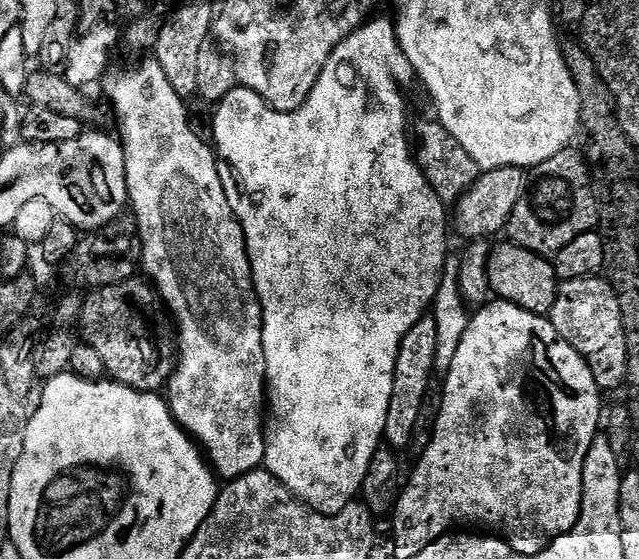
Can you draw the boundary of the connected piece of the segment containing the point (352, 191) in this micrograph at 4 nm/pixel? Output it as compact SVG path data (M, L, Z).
M390 16L379 17L376 21L368 20L354 30L332 51L316 86L299 110L292 113L277 111L267 105L261 95L242 87L231 89L229 95L225 95L214 106L215 159L219 163L221 183L225 187L229 207L233 207L245 231L247 254L251 260L251 278L263 312L263 346L267 368L265 401L269 406L269 416L265 421L263 465L293 496L298 497L310 509L316 509L318 513L340 513L350 501L360 496L370 461L381 449L381 442L384 440L383 428L389 415L389 399L393 395L393 379L401 339L422 317L428 316L443 278L443 268L449 260L449 213L419 170L419 163L415 160L412 146L409 144L407 101L399 90L398 79L395 78L395 68L398 67L399 61L401 65L394 20Z

